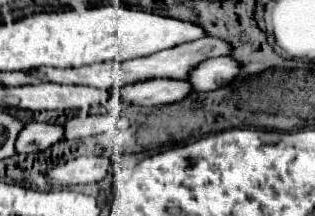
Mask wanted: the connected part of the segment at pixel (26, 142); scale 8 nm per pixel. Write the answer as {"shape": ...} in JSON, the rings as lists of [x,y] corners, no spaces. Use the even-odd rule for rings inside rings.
{"shape":[[[28,123],[16,141],[18,153],[38,153],[64,141],[64,127],[52,123]]]}

